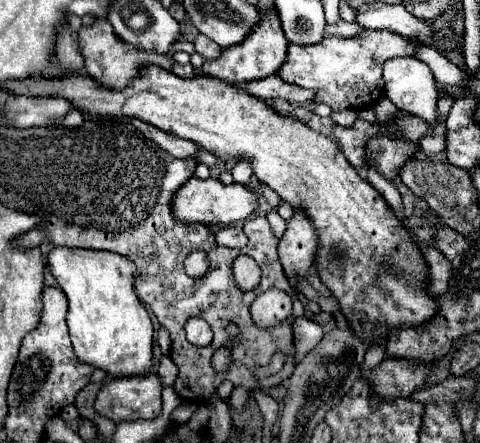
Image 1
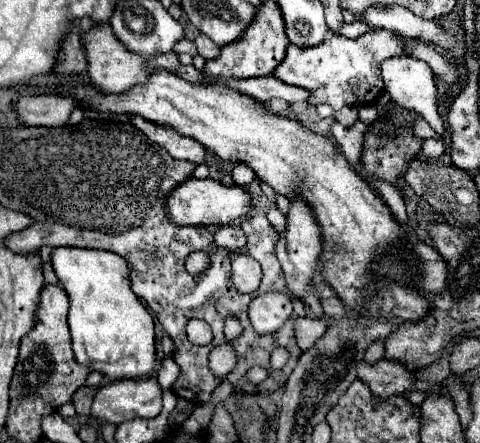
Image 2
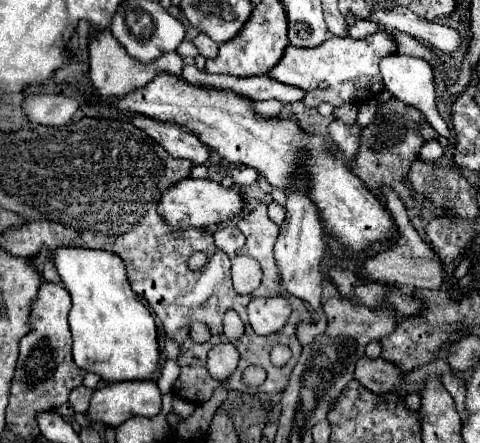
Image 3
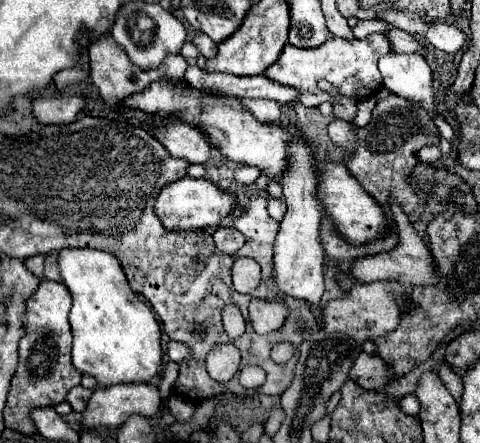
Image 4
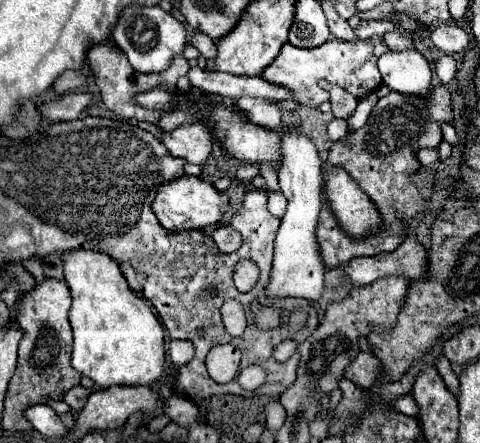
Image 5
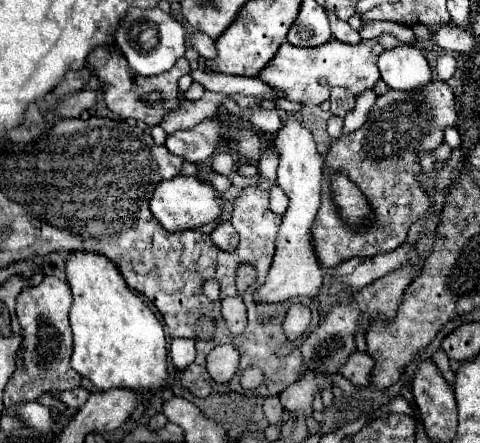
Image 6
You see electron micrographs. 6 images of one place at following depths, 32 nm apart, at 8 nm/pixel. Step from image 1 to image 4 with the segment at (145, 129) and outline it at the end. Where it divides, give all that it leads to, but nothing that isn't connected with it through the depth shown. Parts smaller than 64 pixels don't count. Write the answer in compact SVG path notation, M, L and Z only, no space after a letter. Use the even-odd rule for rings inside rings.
M180 122L174 126L160 126L154 124L154 138L166 146L170 156L184 158L190 164L204 164L210 156L210 142L202 128Z

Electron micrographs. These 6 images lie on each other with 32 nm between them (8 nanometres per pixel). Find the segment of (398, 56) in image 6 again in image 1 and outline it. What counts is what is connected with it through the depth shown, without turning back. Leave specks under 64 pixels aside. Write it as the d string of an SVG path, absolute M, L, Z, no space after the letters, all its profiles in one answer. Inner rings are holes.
M408 56L408 58L392 58L384 62L384 88L386 96L400 108L410 114L424 118L428 124L436 122L436 102L438 102L438 88L436 80L422 60Z

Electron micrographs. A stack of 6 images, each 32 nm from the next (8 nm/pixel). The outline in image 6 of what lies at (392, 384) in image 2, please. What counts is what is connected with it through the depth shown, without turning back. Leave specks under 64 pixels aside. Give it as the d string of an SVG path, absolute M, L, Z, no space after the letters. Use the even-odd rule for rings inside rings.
M354 352L348 356L348 360L340 366L340 376L350 380L354 386L366 386L370 370L374 366L374 360L366 352Z

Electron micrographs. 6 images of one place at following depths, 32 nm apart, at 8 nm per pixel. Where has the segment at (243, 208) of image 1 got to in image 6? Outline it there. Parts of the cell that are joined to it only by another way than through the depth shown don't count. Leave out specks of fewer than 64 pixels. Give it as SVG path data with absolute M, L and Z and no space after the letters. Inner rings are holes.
M174 176L170 180L162 180L150 198L150 210L156 216L156 220L168 230L168 232L178 232L178 230L192 230L198 226L204 226L212 220L216 220L222 212L224 200L222 196L210 186L200 182L196 176Z

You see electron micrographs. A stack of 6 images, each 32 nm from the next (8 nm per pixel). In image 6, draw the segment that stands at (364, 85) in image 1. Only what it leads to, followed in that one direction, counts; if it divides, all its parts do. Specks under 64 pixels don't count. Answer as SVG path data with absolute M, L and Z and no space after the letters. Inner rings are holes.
M330 40L316 48L298 48L298 46L292 46L290 42L284 42L278 48L278 54L260 70L258 78L264 80L264 84L268 84L270 88L280 90L282 96L292 102L302 102L306 106L322 104L328 98L330 88L334 86L344 86L354 96L372 88L374 82L380 78L376 60L382 52L384 48L376 40L364 40L358 46ZM320 80L326 80L326 86L322 86Z

